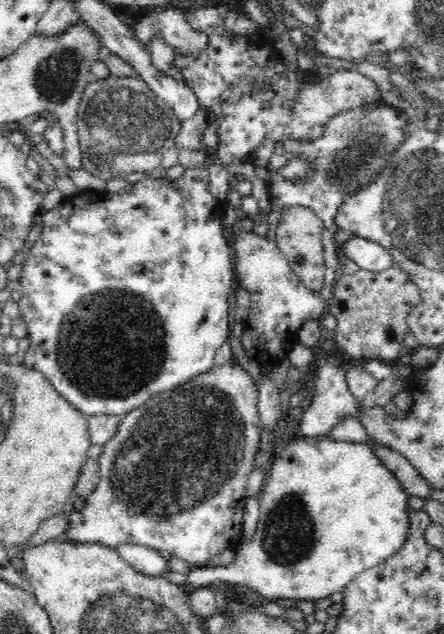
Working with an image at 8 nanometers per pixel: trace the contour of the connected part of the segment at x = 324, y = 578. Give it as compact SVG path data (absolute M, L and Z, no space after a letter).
M305 437L297 438L295 442L291 442L277 460L271 460L267 465L268 472L263 488L259 494L260 497L260 517L258 527L255 534L250 539L241 537L240 541L234 548L235 559L228 566L197 567L187 575L186 587L196 589L201 587L209 587L214 582L224 582L228 585L239 585L252 588L253 591L265 596L266 600L287 599L287 600L305 600L307 602L322 605L328 602L328 597L335 592L342 592L353 578L357 578L361 572L369 571L382 564L391 556L395 556L399 549L403 546L407 538L408 531L408 507L407 501L409 496L406 494L400 481L385 468L385 465L377 458L375 452L372 451L369 444L360 442L347 442L344 440L329 439L327 437Z

